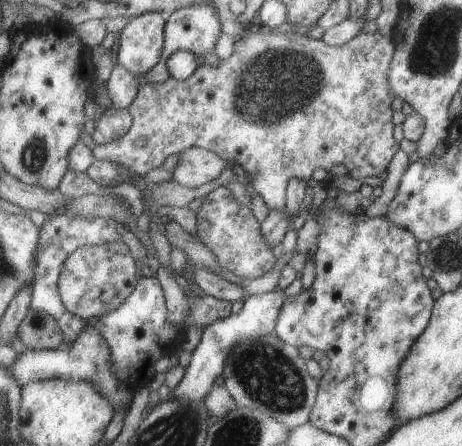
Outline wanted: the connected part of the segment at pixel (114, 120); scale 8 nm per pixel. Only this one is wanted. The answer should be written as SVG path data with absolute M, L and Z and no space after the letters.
M111 105L110 108L101 110L92 135L95 144L108 144L121 139L129 133L133 122L129 108Z

